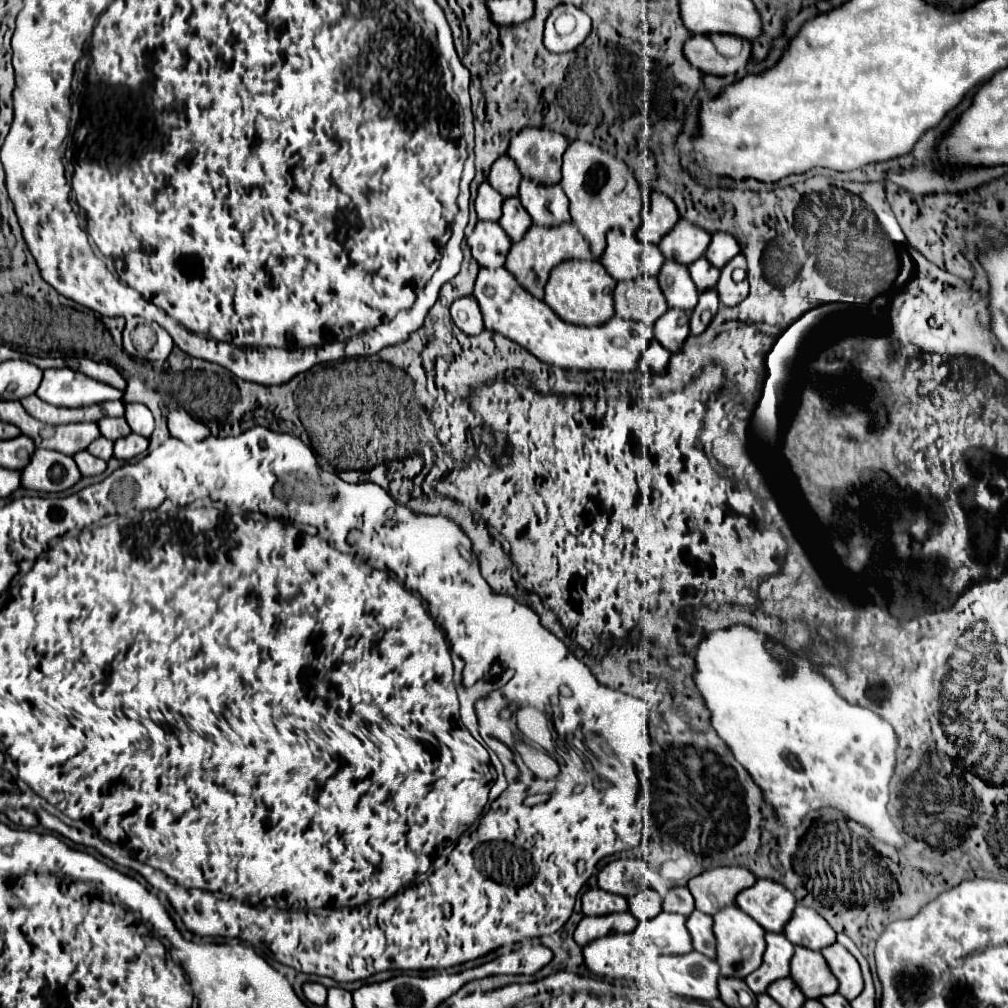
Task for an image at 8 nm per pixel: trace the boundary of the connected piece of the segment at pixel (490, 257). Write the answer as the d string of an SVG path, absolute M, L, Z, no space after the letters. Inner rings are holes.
M478 221L474 233L468 237L468 245L472 257L478 261L480 267L498 269L504 265L506 253L510 251L512 243L508 243L508 235L500 231L498 223Z

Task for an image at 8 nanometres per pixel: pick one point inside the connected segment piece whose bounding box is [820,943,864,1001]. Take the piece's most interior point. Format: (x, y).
(845, 968)

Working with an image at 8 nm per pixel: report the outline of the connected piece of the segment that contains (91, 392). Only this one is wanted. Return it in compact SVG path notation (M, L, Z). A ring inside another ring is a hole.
M46 369L44 379L36 391L42 401L58 407L82 407L104 401L122 399L122 391L108 387L106 383L88 379L84 373L74 369Z

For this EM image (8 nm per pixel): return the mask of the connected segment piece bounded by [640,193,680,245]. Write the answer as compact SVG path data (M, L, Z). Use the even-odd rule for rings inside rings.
M652 193L650 197L650 213L652 213L652 219L646 219L642 221L640 229L644 231L644 237L646 237L646 243L648 245L656 245L660 239L656 239L662 229L668 231L668 227L672 229L676 223L678 223L678 211L674 207L674 203L662 195L662 193Z

